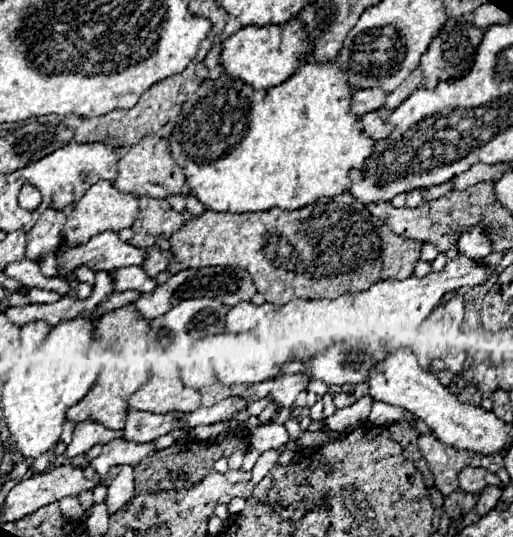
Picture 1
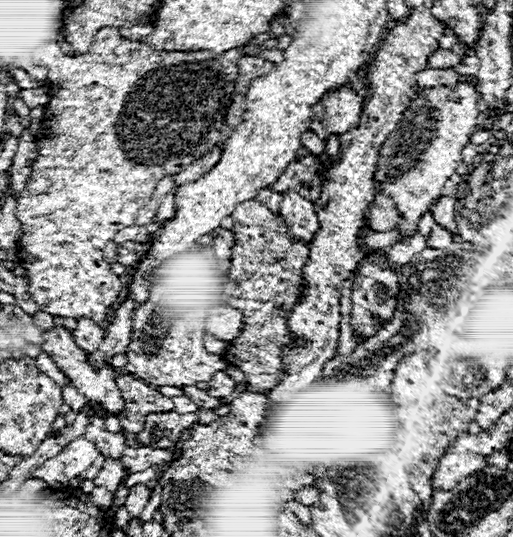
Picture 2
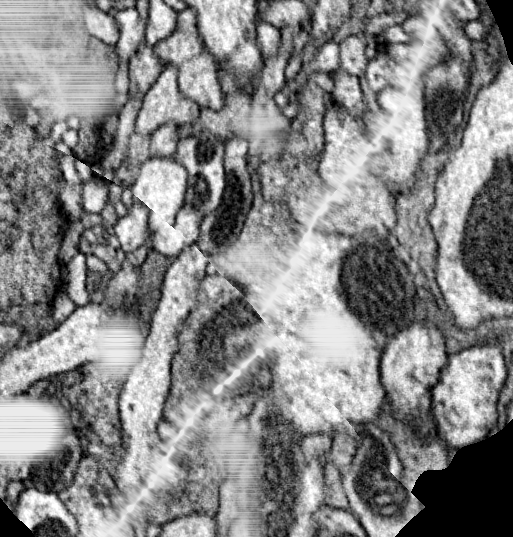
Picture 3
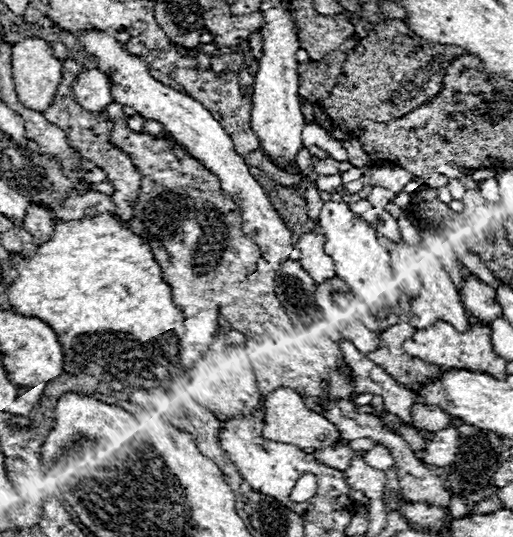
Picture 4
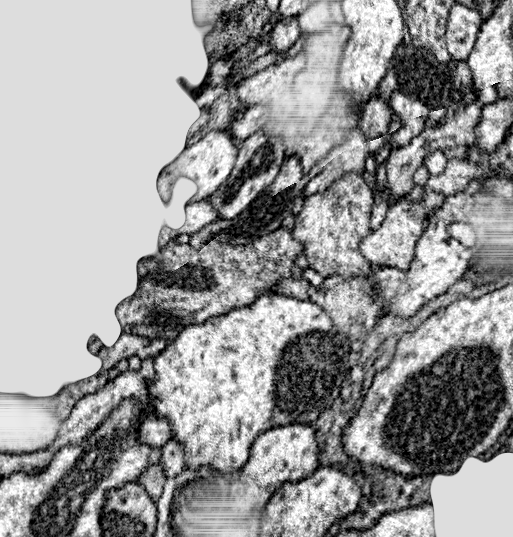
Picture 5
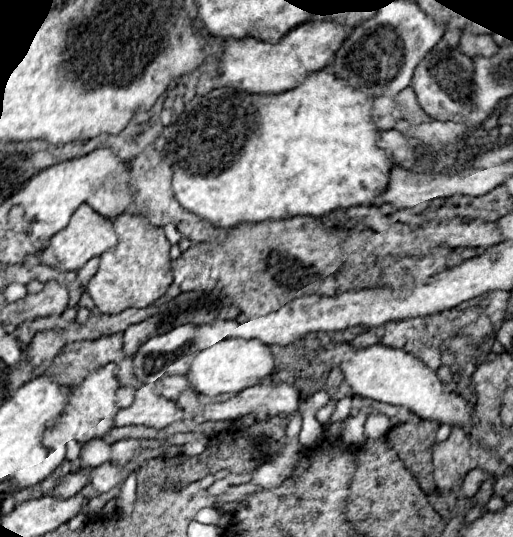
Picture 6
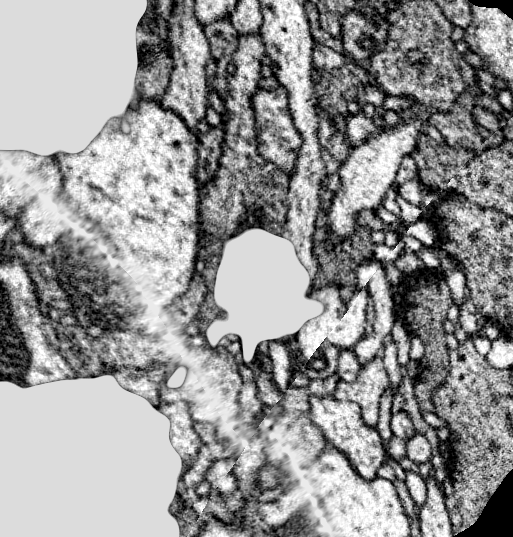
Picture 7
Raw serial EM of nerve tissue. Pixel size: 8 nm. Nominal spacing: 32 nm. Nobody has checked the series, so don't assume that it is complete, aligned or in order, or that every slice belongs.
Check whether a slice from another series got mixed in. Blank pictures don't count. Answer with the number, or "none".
2

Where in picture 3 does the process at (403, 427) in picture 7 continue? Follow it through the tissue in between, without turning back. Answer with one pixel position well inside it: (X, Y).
(144, 67)

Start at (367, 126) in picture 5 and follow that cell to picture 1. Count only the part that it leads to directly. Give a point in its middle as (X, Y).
(30, 337)

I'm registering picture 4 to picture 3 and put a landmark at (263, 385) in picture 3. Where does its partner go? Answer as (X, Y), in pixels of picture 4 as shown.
(129, 223)

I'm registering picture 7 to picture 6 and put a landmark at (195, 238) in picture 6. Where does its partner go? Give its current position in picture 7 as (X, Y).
(189, 319)

